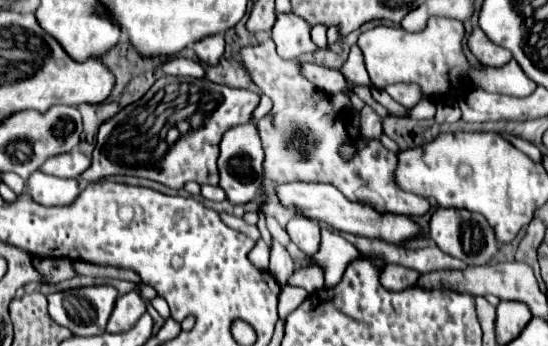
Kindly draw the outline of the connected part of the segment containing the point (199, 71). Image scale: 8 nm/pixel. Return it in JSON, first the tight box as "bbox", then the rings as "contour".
{"bbox":[161,58,205,78],"contour":[[[173,58],[161,66],[161,70],[169,76],[191,76],[191,78],[205,78],[205,68],[199,62],[187,58]]]}

